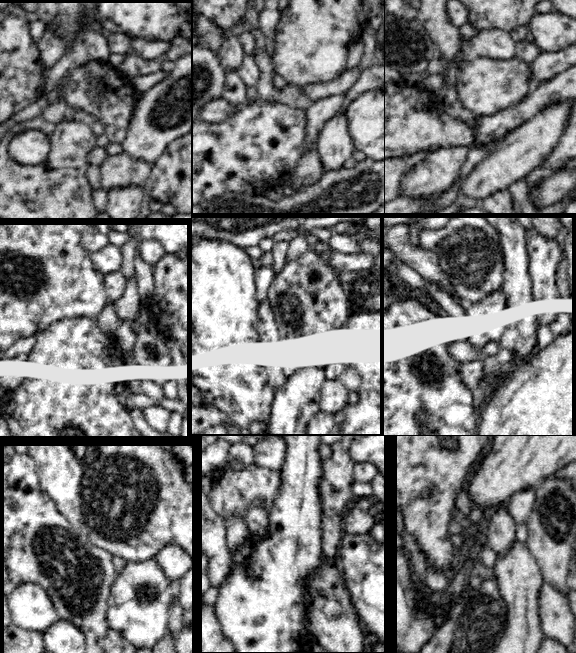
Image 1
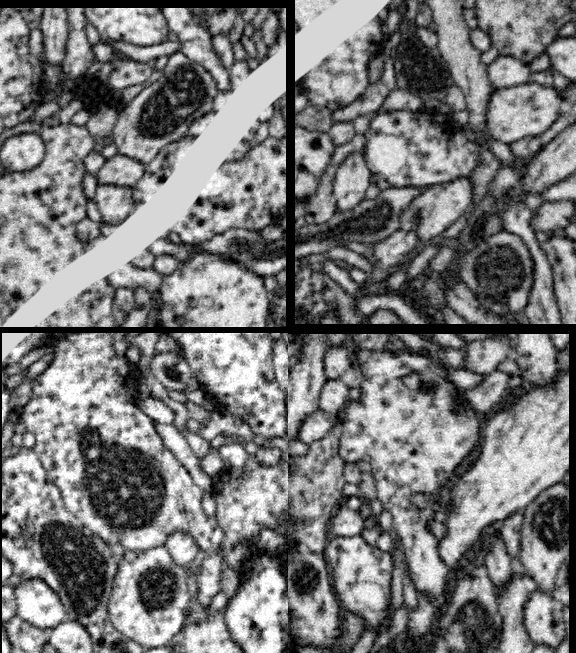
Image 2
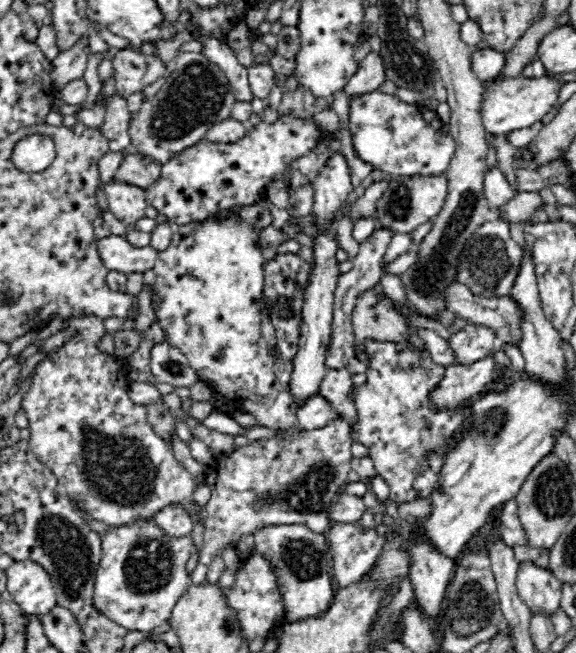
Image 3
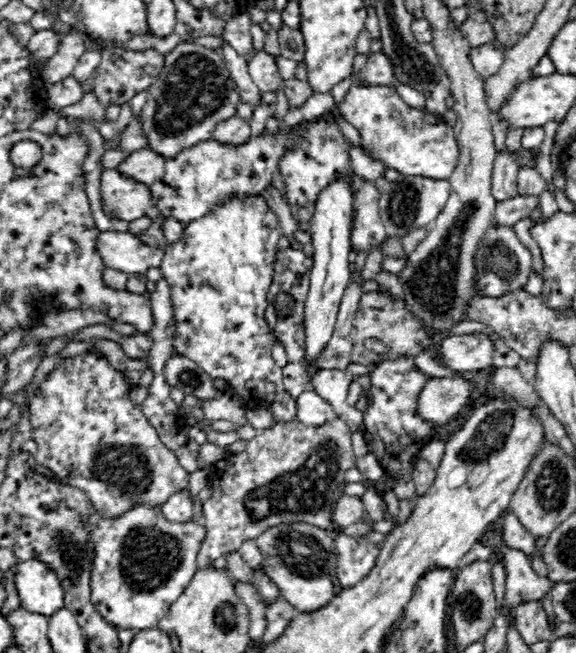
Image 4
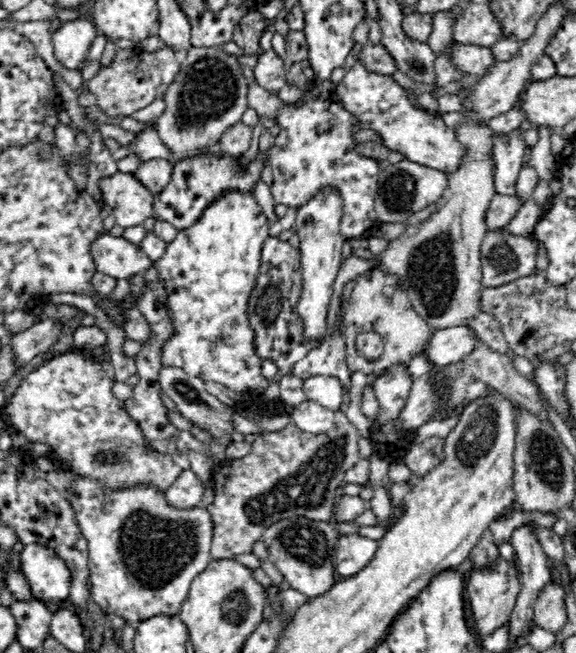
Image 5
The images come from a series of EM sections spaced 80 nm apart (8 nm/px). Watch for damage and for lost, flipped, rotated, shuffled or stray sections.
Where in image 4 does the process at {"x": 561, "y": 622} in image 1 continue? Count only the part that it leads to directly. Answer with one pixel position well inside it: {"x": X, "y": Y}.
{"x": 523, "y": 586}

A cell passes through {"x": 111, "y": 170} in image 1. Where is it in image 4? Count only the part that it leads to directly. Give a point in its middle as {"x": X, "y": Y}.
{"x": 145, "y": 166}

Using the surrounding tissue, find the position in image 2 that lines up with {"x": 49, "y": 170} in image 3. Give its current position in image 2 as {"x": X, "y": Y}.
{"x": 38, "y": 169}

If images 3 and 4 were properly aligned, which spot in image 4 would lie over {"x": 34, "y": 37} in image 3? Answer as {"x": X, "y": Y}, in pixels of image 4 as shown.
{"x": 21, "y": 43}

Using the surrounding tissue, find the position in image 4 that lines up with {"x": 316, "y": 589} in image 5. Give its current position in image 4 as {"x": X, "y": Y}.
{"x": 312, "y": 598}

